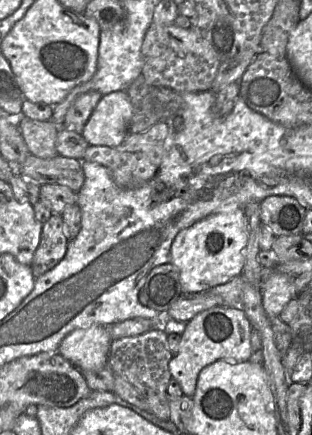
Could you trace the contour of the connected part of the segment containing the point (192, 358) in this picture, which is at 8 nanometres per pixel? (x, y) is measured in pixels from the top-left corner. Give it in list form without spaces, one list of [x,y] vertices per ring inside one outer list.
[[[216,306],[200,312],[186,323],[180,335],[178,351],[169,362],[169,370],[181,386],[183,394],[193,397],[196,391],[200,371],[217,360],[227,362],[249,361],[251,349],[251,333],[253,327],[245,312],[237,307]]]

